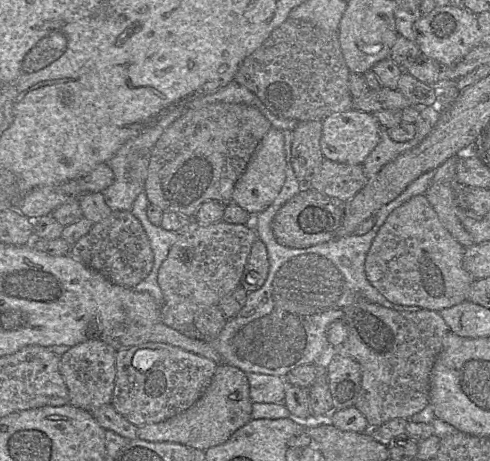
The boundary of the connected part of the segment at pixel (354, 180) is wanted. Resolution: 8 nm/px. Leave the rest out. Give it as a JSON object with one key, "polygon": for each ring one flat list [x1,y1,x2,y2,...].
{"polygon":[[324,158,308,186,346,203,359,193,367,182,362,164,338,163]]}

